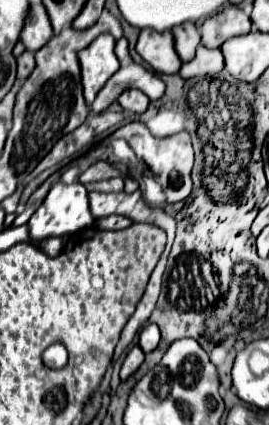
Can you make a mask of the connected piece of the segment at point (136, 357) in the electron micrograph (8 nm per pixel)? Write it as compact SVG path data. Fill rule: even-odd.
M133 346L133 348L129 350L129 354L127 354L123 366L121 366L121 380L127 380L127 378L141 366L143 358L145 358L143 350L141 350L139 346Z

